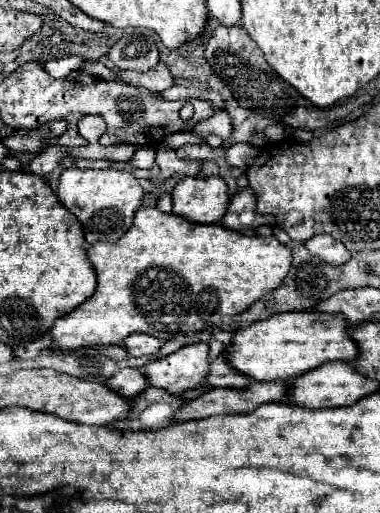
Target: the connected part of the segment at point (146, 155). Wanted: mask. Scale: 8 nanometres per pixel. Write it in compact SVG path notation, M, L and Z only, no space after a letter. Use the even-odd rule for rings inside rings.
M139 147L135 155L130 160L136 168L147 169L154 165L156 158L156 151L152 147Z

